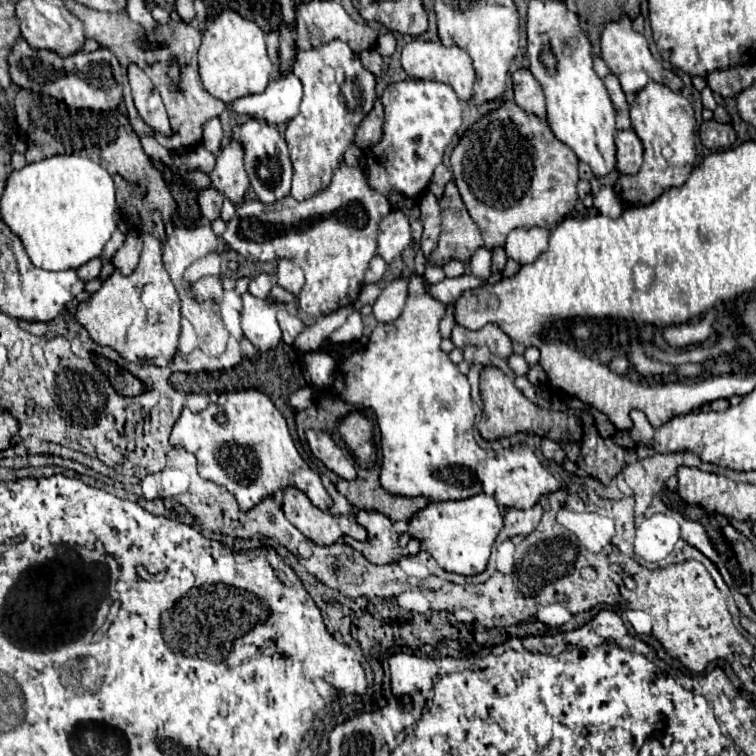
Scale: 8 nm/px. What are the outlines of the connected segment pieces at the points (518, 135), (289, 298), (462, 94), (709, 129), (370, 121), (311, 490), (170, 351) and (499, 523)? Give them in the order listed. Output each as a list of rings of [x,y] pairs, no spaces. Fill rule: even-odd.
[[[504,102],[502,108],[480,118],[452,150],[450,164],[462,200],[484,236],[484,246],[490,250],[504,246],[508,232],[514,228],[554,228],[566,214],[574,210],[578,200],[578,156],[552,134],[544,120],[524,112],[514,102]]]
[[[274,284],[272,286],[272,292],[270,292],[270,298],[274,300],[274,302],[294,302],[296,300],[296,296],[294,294],[290,294],[290,292],[286,292],[282,286],[278,286],[278,284]]]
[[[412,40],[404,46],[402,50],[402,68],[406,70],[408,76],[412,78],[420,78],[420,80],[436,80],[436,82],[444,82],[448,86],[454,88],[454,92],[458,94],[458,98],[466,104],[472,98],[472,88],[474,88],[474,68],[472,68],[472,60],[470,56],[458,48],[446,48],[440,42],[420,42],[420,40]]]
[[[710,120],[700,126],[700,140],[710,150],[728,148],[736,142],[736,132],[732,124],[720,124],[716,120]]]
[[[376,100],[372,112],[356,128],[354,144],[360,146],[360,148],[374,146],[380,140],[380,136],[382,136],[382,118],[384,118],[384,108],[382,108],[382,102]]]
[[[316,474],[316,484],[306,484],[306,494],[308,494],[308,498],[312,500],[312,504],[316,504],[316,508],[324,508],[324,510],[328,510],[330,506],[332,506],[332,498],[328,496],[328,492],[324,490],[324,486],[322,486],[322,480],[320,480],[320,476]]]
[[[142,234],[144,250],[136,270],[130,276],[122,276],[118,270],[102,284],[98,292],[90,296],[90,300],[78,304],[76,318],[88,330],[90,338],[100,346],[114,348],[122,358],[130,362],[148,362],[154,366],[168,366],[178,350],[178,336],[180,336],[180,298],[178,292],[162,266],[160,258],[160,240],[152,234]]]
[[[480,492],[466,500],[430,502],[408,522],[408,532],[400,536],[400,544],[404,546],[408,544],[410,538],[418,538],[422,542],[422,548],[430,552],[432,558],[444,570],[462,576],[476,576],[484,572],[490,558],[492,544],[502,528],[504,528],[504,518],[496,500]]]

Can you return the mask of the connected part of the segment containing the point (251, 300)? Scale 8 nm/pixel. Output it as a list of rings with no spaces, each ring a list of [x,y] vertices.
[[[250,292],[242,294],[240,326],[244,338],[248,338],[258,352],[268,352],[282,340],[278,324],[278,310],[270,298],[256,298]]]

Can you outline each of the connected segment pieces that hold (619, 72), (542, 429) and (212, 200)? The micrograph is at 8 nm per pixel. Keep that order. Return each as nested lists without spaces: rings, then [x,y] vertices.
[[[622,16],[618,22],[610,22],[606,24],[604,32],[602,32],[602,60],[608,64],[608,68],[612,70],[614,76],[618,76],[622,88],[626,94],[636,94],[640,92],[650,80],[660,82],[664,86],[670,86],[672,90],[680,90],[682,88],[682,80],[672,72],[666,70],[650,52],[648,42],[642,34],[632,30],[632,22],[628,16]]]
[[[486,366],[480,374],[480,394],[484,402],[484,414],[478,424],[478,430],[484,440],[496,440],[504,436],[512,436],[516,432],[528,432],[536,436],[552,436],[562,438],[566,434],[566,422],[560,412],[542,410],[534,402],[530,402],[516,386],[514,382],[496,366]]]
[[[214,186],[204,188],[204,190],[200,190],[200,194],[198,194],[200,210],[202,210],[202,214],[204,214],[210,222],[212,222],[212,220],[216,220],[216,218],[220,216],[222,202],[224,202],[224,198],[222,198],[222,194],[220,194]]]

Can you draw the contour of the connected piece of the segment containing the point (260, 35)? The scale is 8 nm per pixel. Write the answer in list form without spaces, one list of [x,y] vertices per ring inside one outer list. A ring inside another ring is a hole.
[[[234,10],[220,12],[202,34],[198,66],[206,92],[226,104],[248,94],[264,92],[270,82],[270,74],[274,72],[274,64],[266,52],[266,36],[262,28],[256,22],[242,18]]]

